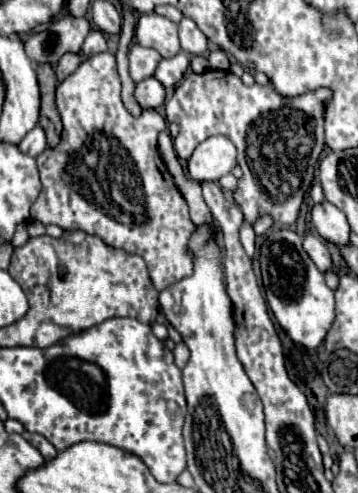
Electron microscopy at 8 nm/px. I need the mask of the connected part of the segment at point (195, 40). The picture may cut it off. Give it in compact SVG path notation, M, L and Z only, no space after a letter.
M182 18L178 24L178 36L182 50L188 54L204 54L206 52L206 36L200 32L192 18Z

